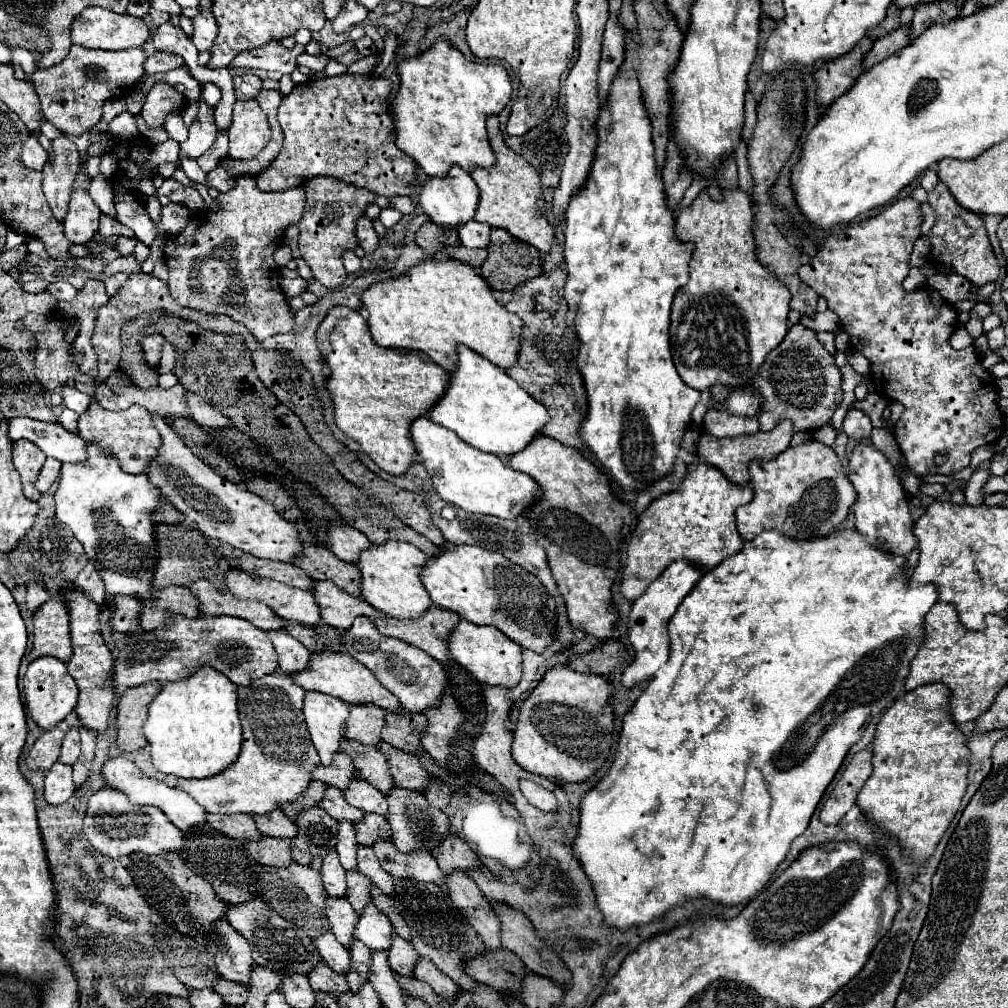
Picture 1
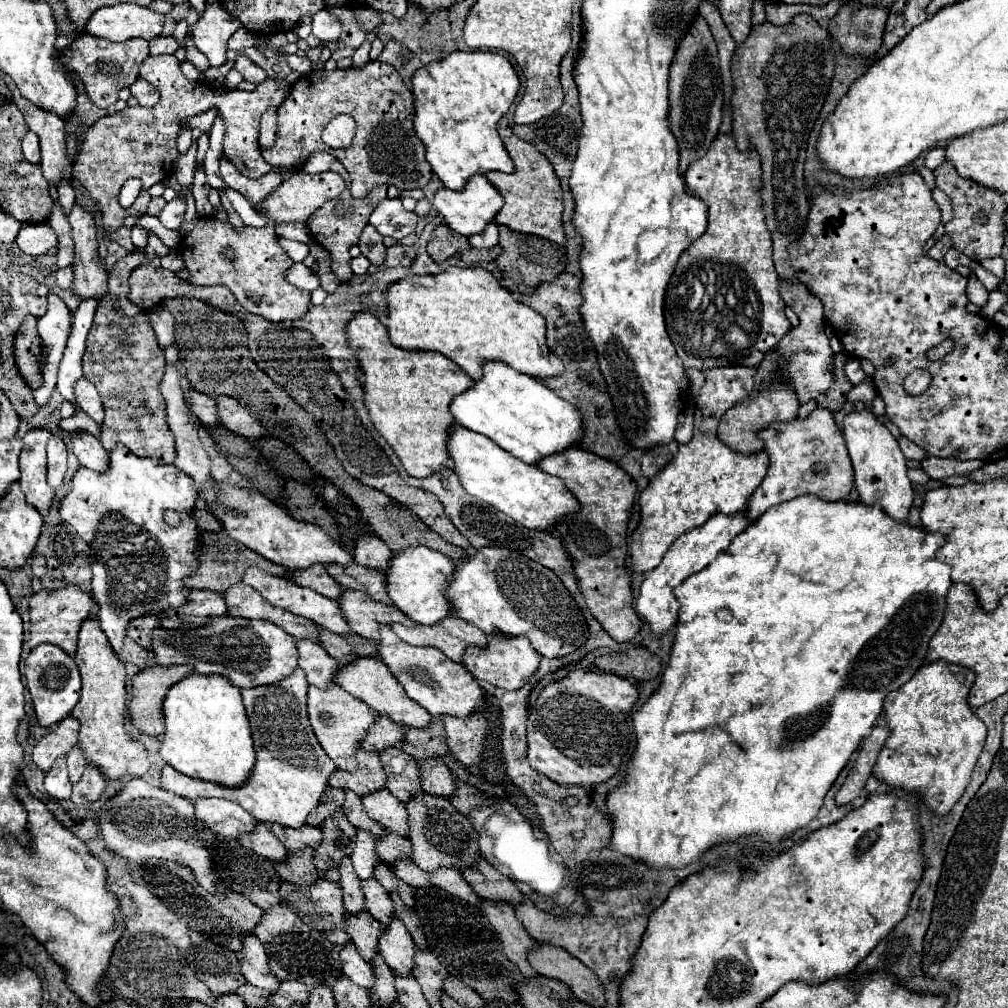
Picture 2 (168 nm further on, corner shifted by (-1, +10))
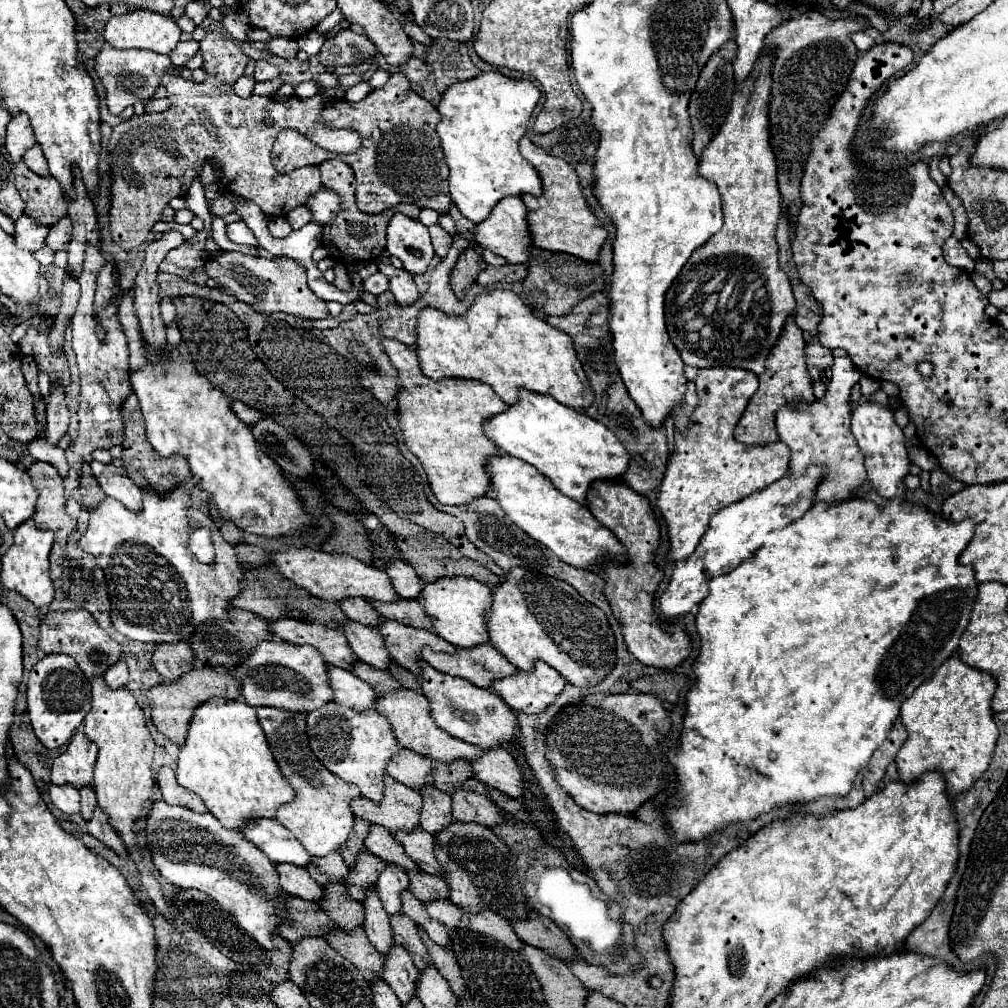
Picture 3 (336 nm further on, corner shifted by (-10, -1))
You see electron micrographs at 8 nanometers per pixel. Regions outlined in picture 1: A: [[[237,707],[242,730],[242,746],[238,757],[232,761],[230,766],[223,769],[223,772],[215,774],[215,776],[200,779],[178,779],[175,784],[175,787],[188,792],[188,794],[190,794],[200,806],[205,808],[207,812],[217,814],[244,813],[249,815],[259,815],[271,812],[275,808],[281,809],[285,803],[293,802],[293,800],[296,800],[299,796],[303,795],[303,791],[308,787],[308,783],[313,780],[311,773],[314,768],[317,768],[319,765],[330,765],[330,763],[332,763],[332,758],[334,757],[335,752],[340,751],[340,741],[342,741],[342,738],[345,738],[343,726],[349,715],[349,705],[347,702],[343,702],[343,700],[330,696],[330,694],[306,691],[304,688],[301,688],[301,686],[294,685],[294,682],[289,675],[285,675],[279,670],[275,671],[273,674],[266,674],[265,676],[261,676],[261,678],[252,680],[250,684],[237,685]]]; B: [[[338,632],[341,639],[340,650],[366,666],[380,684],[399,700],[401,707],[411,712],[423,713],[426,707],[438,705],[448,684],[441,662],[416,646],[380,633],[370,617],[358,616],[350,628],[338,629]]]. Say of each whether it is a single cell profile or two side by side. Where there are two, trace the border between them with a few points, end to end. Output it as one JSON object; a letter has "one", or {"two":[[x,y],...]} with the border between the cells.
{"A":{"two":[[306,691],[302,700],[301,712],[311,744],[317,751],[321,764]]},"B":"one"}

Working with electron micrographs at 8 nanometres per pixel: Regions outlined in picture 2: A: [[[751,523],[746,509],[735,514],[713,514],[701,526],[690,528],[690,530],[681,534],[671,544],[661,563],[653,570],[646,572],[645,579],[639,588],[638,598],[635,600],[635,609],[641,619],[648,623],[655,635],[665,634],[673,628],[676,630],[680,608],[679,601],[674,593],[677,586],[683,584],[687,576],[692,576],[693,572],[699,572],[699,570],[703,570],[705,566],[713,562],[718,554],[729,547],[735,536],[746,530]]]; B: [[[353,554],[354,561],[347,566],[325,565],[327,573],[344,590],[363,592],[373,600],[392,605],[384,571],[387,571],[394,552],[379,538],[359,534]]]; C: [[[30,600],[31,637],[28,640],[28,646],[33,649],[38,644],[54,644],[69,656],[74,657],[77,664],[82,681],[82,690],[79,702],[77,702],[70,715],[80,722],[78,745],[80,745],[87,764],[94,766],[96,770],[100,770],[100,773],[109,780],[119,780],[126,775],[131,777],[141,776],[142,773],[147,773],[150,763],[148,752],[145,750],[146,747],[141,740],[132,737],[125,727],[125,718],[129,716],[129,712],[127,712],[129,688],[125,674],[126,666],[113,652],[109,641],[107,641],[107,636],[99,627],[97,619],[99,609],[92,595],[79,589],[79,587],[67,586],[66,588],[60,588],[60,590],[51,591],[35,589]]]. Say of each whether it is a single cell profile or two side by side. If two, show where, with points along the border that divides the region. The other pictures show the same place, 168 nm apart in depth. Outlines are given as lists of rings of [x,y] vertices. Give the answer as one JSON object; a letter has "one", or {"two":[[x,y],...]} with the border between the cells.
{"A":"one","B":{"two":[[354,560],[361,565],[383,571]]},"C":{"two":[[96,618],[89,618],[80,627],[74,656]]}}

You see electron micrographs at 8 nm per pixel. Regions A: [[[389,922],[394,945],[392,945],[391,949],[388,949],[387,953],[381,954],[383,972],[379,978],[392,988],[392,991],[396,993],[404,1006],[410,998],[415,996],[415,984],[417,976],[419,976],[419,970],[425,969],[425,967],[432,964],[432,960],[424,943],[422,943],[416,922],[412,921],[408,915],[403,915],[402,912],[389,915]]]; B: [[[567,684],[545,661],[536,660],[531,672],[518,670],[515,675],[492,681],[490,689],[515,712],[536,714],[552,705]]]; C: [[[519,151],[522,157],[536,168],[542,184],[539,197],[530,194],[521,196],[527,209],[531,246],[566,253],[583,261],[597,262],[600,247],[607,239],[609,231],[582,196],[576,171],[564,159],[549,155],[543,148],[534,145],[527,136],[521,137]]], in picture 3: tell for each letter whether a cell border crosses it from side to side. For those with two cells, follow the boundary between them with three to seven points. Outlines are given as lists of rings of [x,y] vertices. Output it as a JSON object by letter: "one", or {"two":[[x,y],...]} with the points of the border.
{"A":{"two":[[394,944],[399,944],[407,951],[413,965],[418,970]]},"B":"one","C":"one"}

